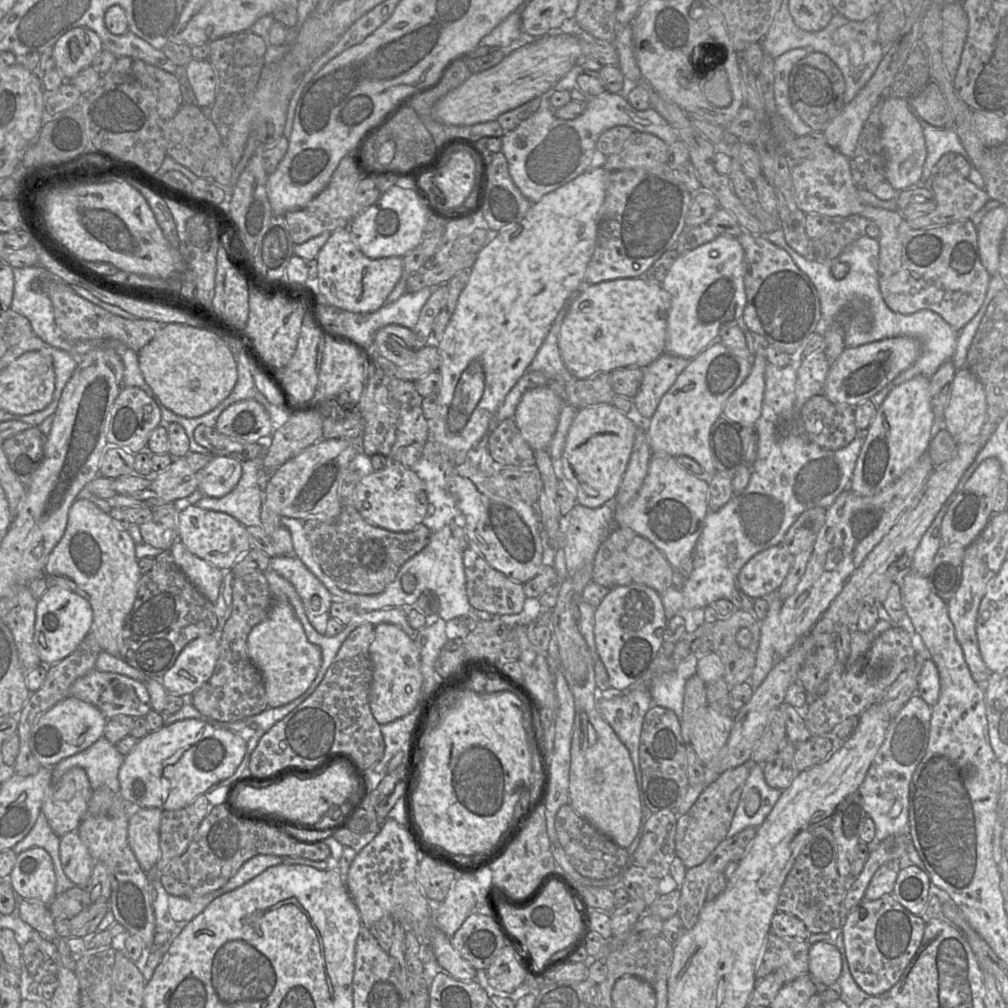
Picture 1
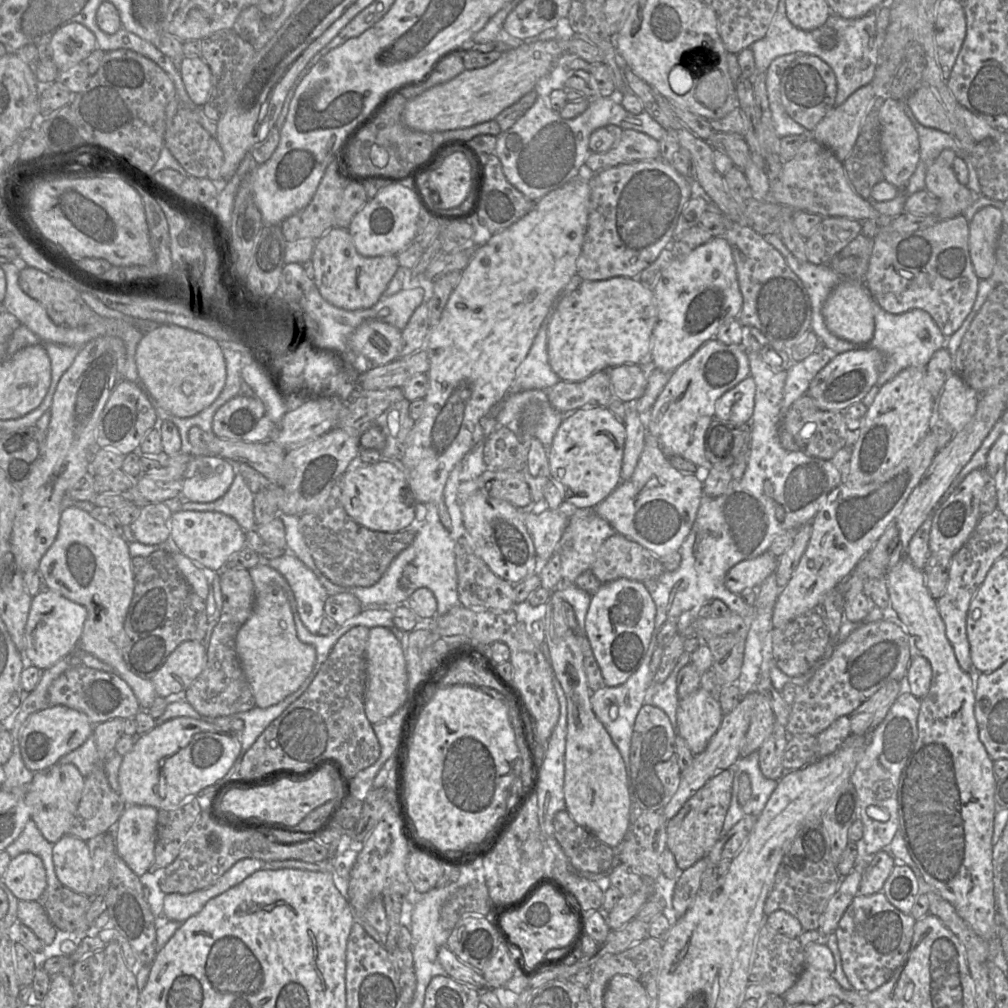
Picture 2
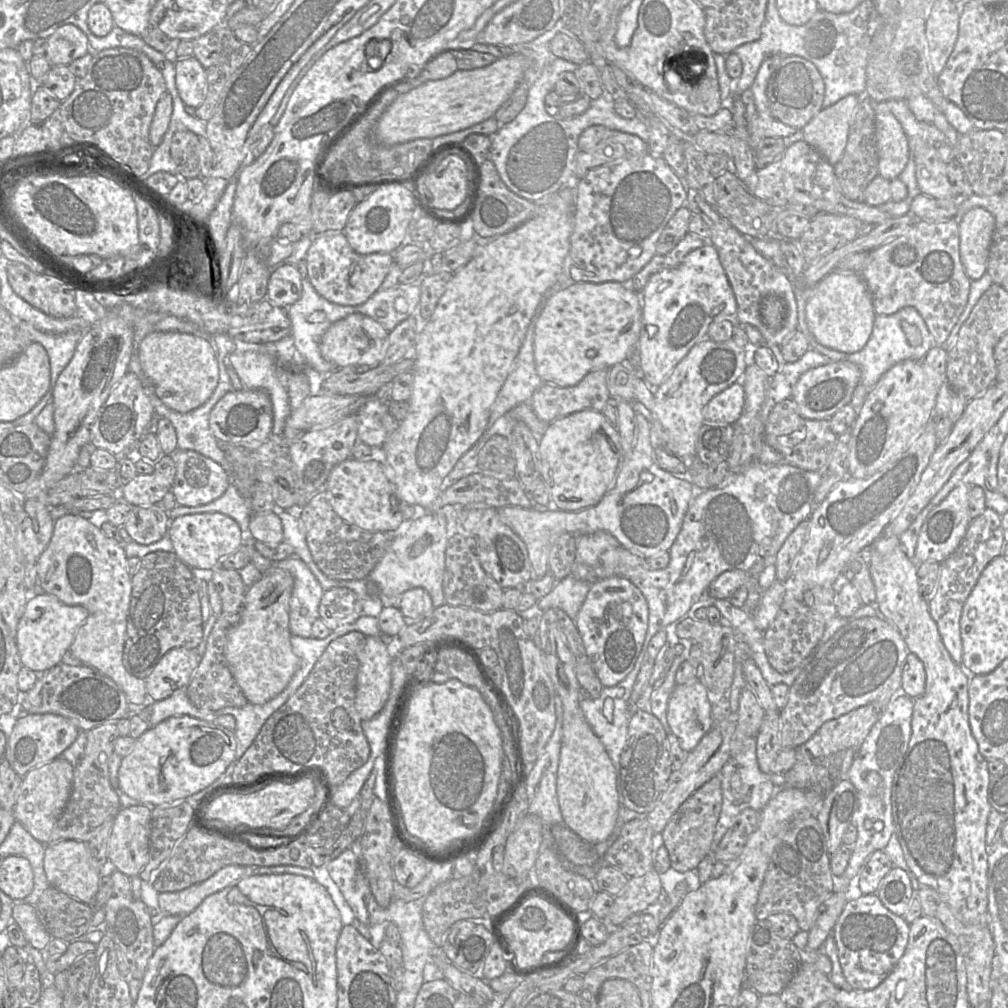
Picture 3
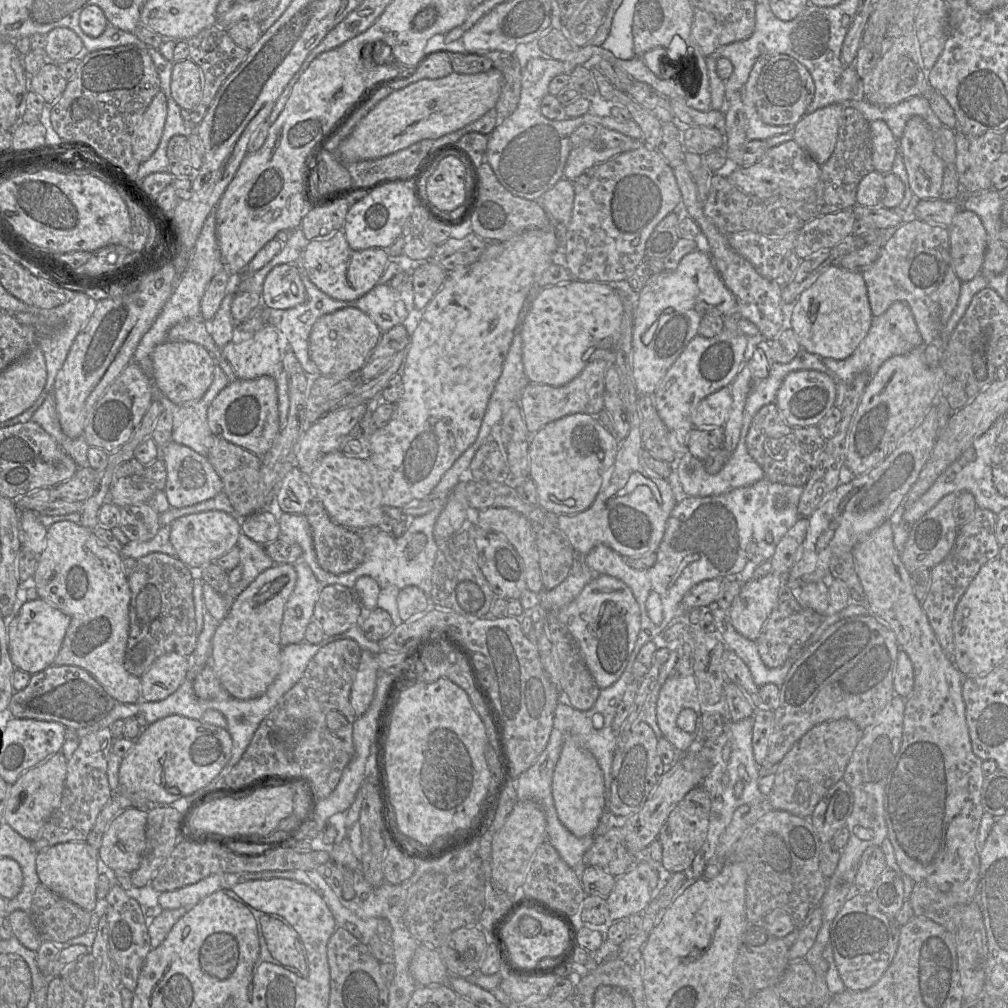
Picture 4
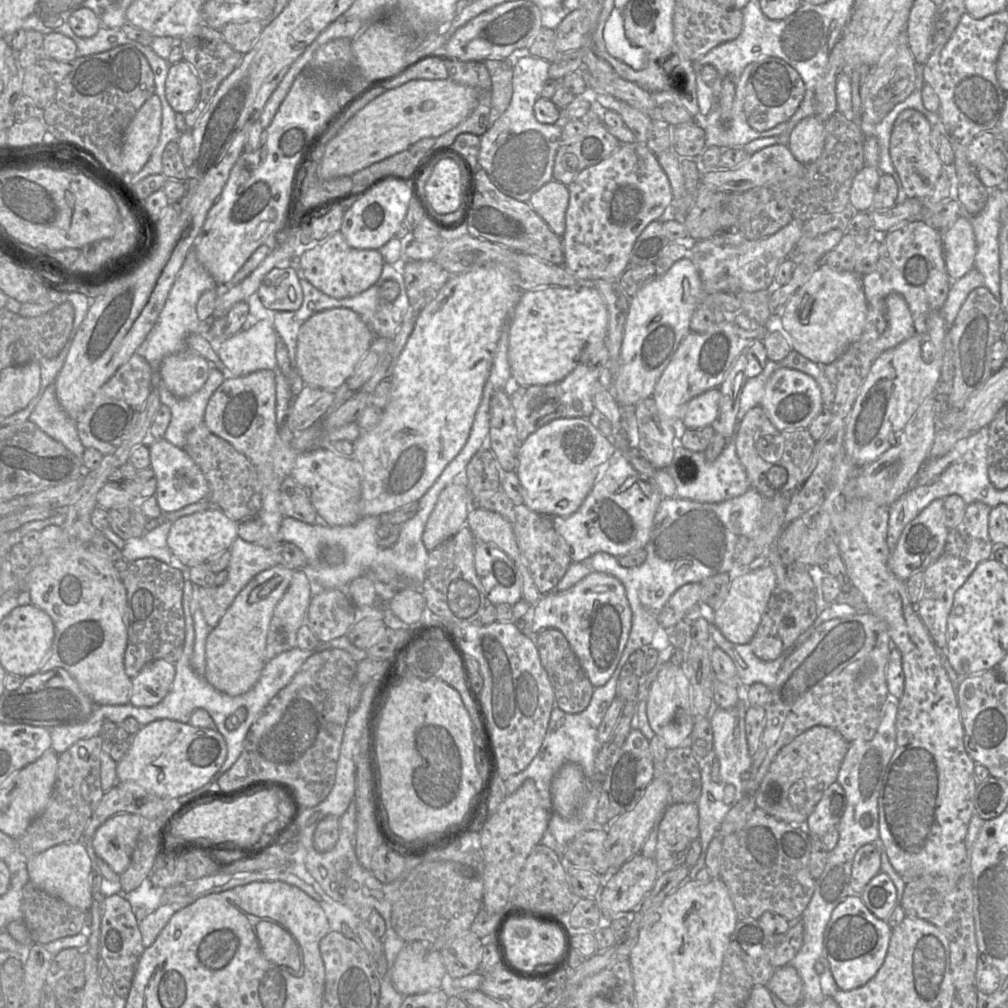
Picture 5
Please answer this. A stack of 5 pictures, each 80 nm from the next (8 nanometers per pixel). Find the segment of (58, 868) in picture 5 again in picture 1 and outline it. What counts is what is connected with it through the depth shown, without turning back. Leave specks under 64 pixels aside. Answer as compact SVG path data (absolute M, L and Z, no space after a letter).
M77 830L60 839L60 859L65 875L76 887L85 889L92 876L94 860Z

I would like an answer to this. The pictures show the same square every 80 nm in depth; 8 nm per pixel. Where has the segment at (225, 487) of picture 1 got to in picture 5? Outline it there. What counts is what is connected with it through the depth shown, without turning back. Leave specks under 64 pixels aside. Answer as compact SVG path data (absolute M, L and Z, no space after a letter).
M165 438L147 443L150 467L157 479L155 496L163 514L178 511L208 497L210 489L203 472L183 448L173 445Z

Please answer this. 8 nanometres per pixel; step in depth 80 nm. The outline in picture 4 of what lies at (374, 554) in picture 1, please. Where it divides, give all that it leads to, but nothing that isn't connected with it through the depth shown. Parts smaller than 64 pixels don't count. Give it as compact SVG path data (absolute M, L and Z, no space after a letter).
M318 498L313 499L305 511L305 517L310 525L317 562L323 570L340 575L350 572L362 564L366 547L357 530L336 523Z

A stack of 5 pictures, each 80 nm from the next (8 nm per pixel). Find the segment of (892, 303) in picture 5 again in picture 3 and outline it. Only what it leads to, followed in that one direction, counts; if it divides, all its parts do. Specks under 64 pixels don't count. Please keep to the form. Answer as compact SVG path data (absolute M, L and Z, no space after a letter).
M906 306L889 315L876 315L871 336L866 345L859 351L846 354L827 348L816 340L810 340L810 348L829 358L832 362L849 361L861 371L860 384L872 389L879 379L896 363L904 360L922 360L927 352L936 346L927 325L919 312Z

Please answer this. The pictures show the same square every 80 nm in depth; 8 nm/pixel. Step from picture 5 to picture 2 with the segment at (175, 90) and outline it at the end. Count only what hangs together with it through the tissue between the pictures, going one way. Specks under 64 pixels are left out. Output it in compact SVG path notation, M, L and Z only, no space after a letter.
M184 57L180 63L179 73L191 100L203 106L212 91L212 73L201 57Z

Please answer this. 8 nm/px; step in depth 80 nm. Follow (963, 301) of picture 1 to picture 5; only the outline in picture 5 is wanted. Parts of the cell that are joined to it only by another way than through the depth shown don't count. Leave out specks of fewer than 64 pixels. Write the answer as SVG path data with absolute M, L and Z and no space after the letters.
M924 221L900 223L885 234L875 270L861 276L869 307L880 307L890 293L899 293L906 300L912 314L916 333L927 333L926 318L932 311L940 311L947 299L952 280L945 265L943 232Z

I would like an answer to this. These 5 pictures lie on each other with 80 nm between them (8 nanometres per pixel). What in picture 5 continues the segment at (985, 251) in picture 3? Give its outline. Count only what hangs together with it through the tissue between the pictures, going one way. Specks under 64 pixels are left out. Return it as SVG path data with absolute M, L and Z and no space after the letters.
M963 216L943 232L943 251L947 273L951 280L963 277L974 267L977 251L973 226Z

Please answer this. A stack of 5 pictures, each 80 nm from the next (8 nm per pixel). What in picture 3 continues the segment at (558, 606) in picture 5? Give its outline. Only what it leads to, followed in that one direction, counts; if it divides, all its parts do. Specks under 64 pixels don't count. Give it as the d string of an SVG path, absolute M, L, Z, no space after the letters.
M612 576L592 584L574 621L603 687L617 685L634 668L644 644L648 619L644 595L627 578Z

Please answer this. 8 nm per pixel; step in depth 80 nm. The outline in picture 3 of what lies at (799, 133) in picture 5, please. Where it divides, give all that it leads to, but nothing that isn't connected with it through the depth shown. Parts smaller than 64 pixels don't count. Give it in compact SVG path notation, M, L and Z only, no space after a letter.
M854 94L845 96L823 108L801 129L803 140L832 165L843 156L850 124L862 97Z

